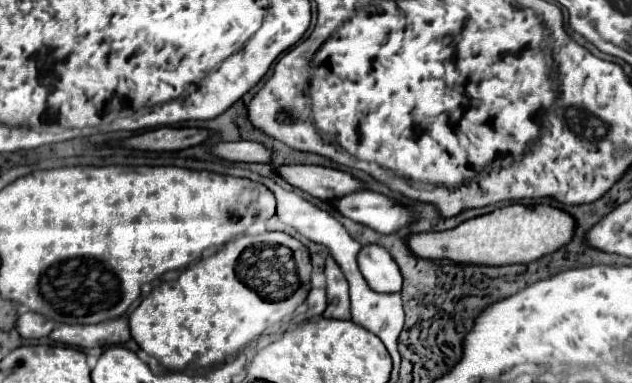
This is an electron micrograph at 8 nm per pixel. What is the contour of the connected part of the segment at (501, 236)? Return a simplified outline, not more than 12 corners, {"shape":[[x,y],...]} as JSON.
{"shape":[[507,205],[405,237],[423,259],[529,263],[571,241],[551,205]]}

